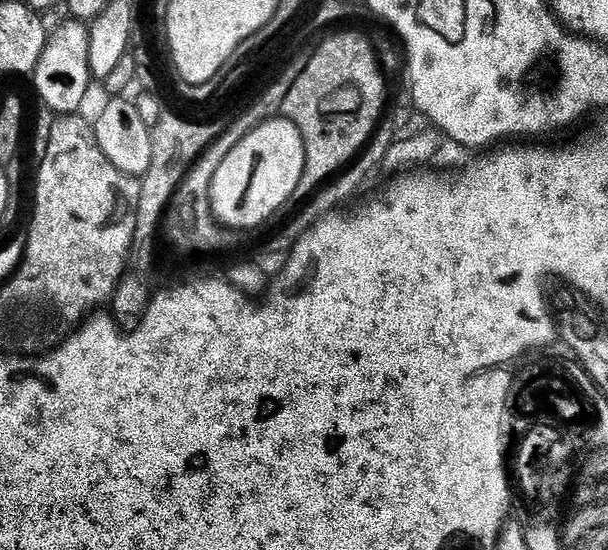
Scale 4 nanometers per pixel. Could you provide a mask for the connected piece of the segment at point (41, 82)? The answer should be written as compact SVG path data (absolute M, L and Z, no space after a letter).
M79 20L67 21L49 33L46 48L42 48L42 56L30 75L30 81L36 85L37 96L56 116L76 114L88 98L88 85L94 82L90 68L89 27Z

